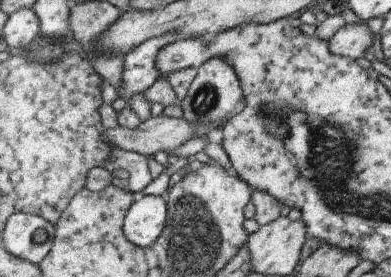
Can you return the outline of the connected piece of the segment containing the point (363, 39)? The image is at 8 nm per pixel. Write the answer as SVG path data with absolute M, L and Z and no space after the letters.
M364 21L352 22L335 28L334 35L327 41L331 54L348 58L360 59L373 44L373 34Z

